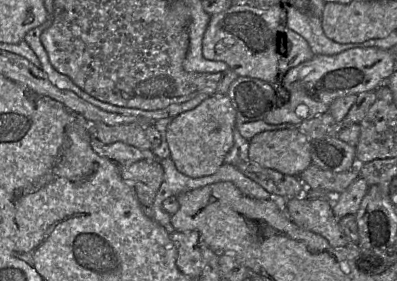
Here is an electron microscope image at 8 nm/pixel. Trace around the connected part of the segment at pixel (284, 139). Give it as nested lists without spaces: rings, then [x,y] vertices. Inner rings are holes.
[[[298,127],[264,131],[249,141],[248,158],[264,168],[299,176],[311,164],[311,141]]]

